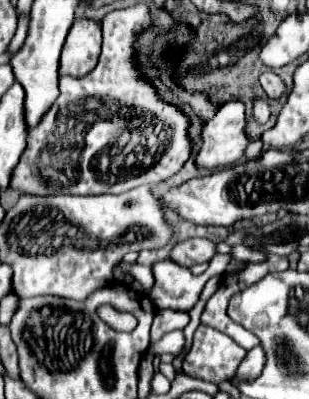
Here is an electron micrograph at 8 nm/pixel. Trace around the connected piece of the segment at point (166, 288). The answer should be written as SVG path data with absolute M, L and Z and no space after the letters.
M217 253L209 262L205 273L201 275L193 275L187 267L181 267L171 259L155 261L153 263L155 283L149 291L149 299L159 309L189 311L197 303L206 281L211 275L222 275L231 259L229 254Z

